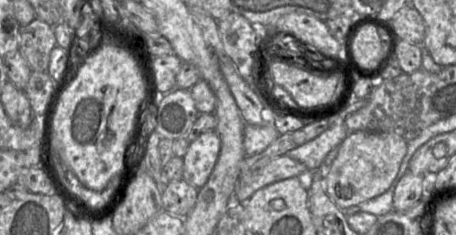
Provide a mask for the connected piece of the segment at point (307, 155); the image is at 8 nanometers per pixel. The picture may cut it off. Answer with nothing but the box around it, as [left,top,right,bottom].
[285,97,369,171]

